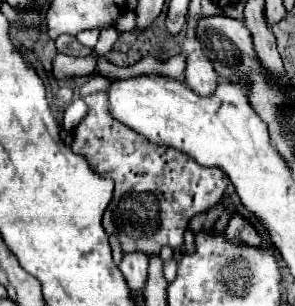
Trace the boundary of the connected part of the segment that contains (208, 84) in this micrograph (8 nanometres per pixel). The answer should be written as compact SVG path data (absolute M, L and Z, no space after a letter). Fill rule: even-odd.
M202 52L188 54L188 66L186 66L186 82L188 86L200 94L210 96L214 94L218 86L218 76L210 64L210 60Z

